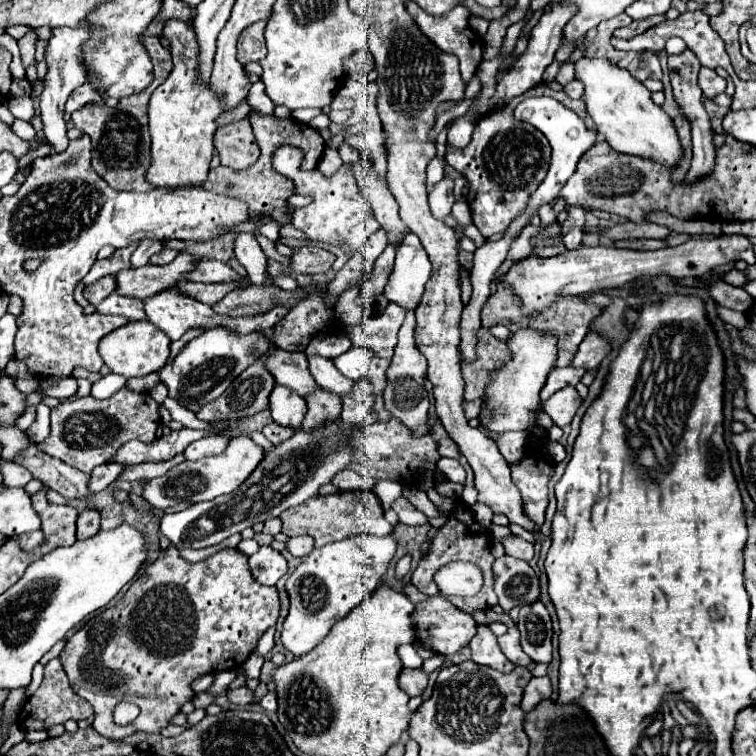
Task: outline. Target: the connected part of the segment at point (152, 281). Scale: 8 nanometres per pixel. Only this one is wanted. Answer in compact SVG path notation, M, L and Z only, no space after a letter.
M178 252L178 256L166 266L146 264L138 270L122 270L116 274L118 292L122 296L140 300L150 298L150 294L158 294L158 290L170 290L178 286L184 280L182 274L194 270L194 262L198 262L198 258L190 252Z

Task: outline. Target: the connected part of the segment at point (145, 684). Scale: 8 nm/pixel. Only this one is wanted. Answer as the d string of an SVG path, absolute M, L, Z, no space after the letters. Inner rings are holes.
M170 546L168 552L160 552L158 560L146 566L144 574L142 574L138 580L132 582L132 586L128 588L128 592L124 594L124 598L122 598L114 608L108 608L108 610L100 612L98 616L94 616L90 622L86 622L86 624L66 642L66 646L64 646L62 654L60 654L60 662L62 662L66 674L68 674L68 678L70 678L72 690L74 690L78 696L86 698L86 700L92 704L92 708L94 708L94 712L96 712L96 714L94 714L94 728L96 728L102 736L120 740L120 738L130 736L130 734L134 734L134 732L138 732L138 730L144 730L144 732L160 732L164 726L168 726L168 720L170 720L174 714L180 712L180 706L182 706L184 702L188 702L188 700L194 698L194 692L192 692L192 688L190 688L192 680L196 680L196 678L202 676L202 674L216 674L216 672L220 672L220 670L228 670L228 668L238 668L238 666L242 666L244 660L254 652L254 646L258 644L258 638L260 638L270 626L276 624L278 612L280 612L280 602L278 602L278 590L276 590L276 586L264 586L264 584L260 584L260 582L252 576L252 572L250 572L248 556L244 556L244 554L238 552L236 548L220 550L218 554L214 554L212 558L208 558L208 560L204 560L204 562L190 564L190 562L186 562L186 560L180 556L180 552L178 552L174 546ZM110 694L116 696L118 700L130 700L130 702L134 702L134 704L140 708L140 716L138 716L132 724L128 724L128 726L116 726L116 724L112 722L112 712L114 712L114 706L118 704L118 700L112 698Z

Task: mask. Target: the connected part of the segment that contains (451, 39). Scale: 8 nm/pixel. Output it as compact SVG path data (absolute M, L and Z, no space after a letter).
M406 2L406 6L408 6L408 12L414 16L416 24L420 26L420 30L422 30L440 50L458 56L462 78L464 78L464 82L468 82L468 80L476 74L476 68L478 68L478 64L482 62L482 54L484 54L484 42L482 42L482 38L468 26L468 18L470 18L468 8L456 6L456 10L450 10L450 12L446 12L444 16L430 16L430 14L426 14L420 6L414 6L414 2Z

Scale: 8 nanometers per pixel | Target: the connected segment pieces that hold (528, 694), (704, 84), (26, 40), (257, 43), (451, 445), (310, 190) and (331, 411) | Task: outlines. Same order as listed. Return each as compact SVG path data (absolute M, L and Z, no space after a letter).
M544 676L544 678L532 678L528 682L528 686L524 688L524 698L522 698L522 710L524 712L530 712L534 710L534 706L546 698L550 698L552 694L552 684L550 684L550 678Z
M706 66L700 68L698 84L700 84L706 98L714 98L716 94L722 94L726 90L726 80L720 78L712 68L706 68Z
M28 32L24 34L20 40L18 40L18 48L20 48L20 56L22 56L22 62L24 66L30 66L34 62L34 52L36 52L36 32Z
M268 20L262 22L254 22L252 26L248 26L240 38L238 38L238 62L242 66L246 66L248 62L258 62L260 58L264 58L268 54L266 44L264 44L264 26Z
M452 438L440 440L438 442L438 452L440 452L440 456L446 456L446 458L460 458L460 450L458 450L458 446Z
M342 166L330 178L322 176L318 170L304 172L302 180L296 182L296 192L312 196L312 204L308 204L302 210L294 212L292 226L296 226L302 232L306 232L306 236L312 242L324 242L324 244L332 244L332 246L342 246L346 242L348 232L358 224L358 220L364 214L370 214L368 200L366 200L366 196L360 194L360 188L356 184L356 176L354 176L354 168L352 166Z
M320 386L314 394L306 396L306 402L308 402L308 412L302 422L302 428L308 432L314 426L320 426L322 422L326 422L330 418L338 418L340 410L342 410L340 398L336 394L330 394L328 390L322 390Z

